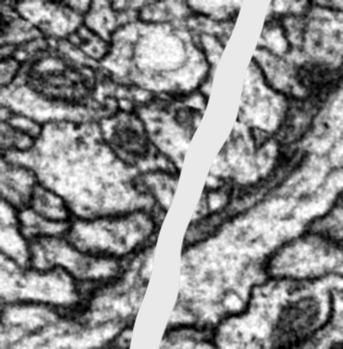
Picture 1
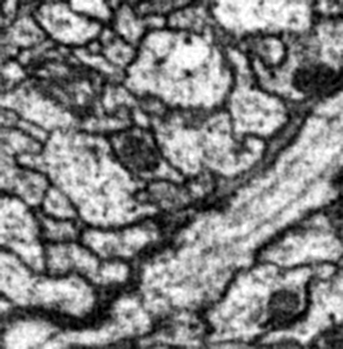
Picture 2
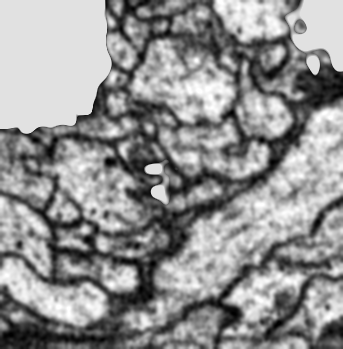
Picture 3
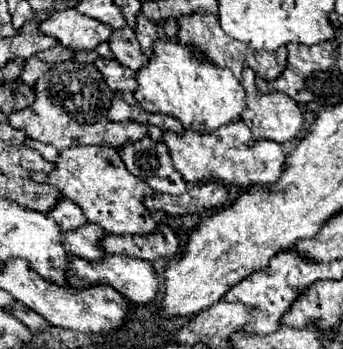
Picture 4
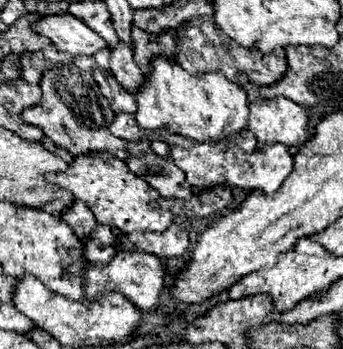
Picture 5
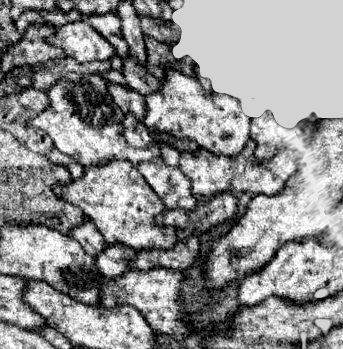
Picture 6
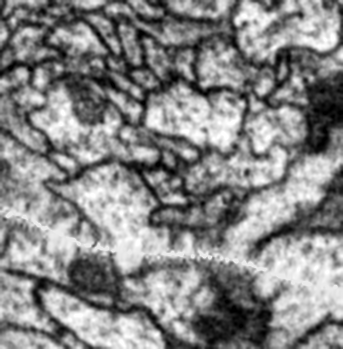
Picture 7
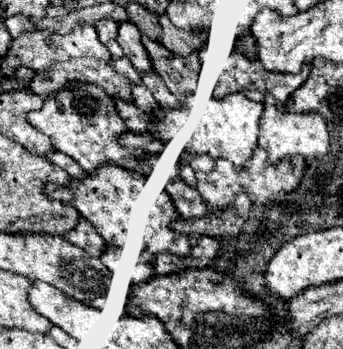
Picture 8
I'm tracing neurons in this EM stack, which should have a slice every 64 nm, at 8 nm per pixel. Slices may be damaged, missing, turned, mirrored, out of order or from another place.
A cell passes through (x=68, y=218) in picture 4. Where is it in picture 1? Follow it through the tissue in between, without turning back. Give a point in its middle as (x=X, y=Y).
(x=52, y=207)

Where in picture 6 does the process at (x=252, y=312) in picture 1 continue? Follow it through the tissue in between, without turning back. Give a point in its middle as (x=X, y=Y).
(x=305, y=272)

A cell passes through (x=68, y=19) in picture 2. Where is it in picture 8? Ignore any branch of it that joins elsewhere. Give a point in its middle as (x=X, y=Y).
(x=82, y=44)

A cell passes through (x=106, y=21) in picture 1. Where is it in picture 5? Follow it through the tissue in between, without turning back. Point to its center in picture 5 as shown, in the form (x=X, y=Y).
(x=146, y=47)

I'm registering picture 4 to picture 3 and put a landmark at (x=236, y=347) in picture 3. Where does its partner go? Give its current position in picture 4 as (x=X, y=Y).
(x=234, y=346)

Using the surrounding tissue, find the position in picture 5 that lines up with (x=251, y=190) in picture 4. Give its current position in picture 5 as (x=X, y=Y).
(x=255, y=191)

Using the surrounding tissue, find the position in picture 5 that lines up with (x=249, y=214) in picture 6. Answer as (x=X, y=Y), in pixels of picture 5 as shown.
(x=247, y=211)

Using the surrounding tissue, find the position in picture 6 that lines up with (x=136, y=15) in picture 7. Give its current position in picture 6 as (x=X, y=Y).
(x=145, y=22)

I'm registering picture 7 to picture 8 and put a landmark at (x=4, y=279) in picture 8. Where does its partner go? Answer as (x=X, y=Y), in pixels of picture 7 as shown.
(x=24, y=287)

